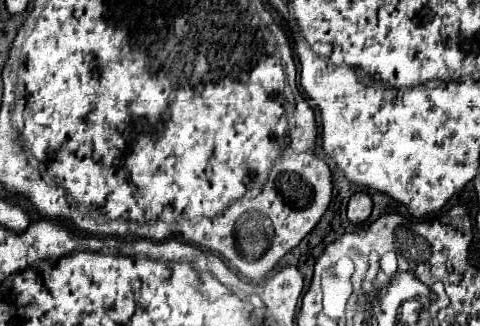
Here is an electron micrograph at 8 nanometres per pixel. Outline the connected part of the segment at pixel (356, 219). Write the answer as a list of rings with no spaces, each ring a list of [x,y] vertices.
[[[357,192],[351,196],[349,200],[349,206],[347,206],[347,218],[353,222],[353,224],[361,224],[369,218],[371,214],[371,196],[367,192]]]

